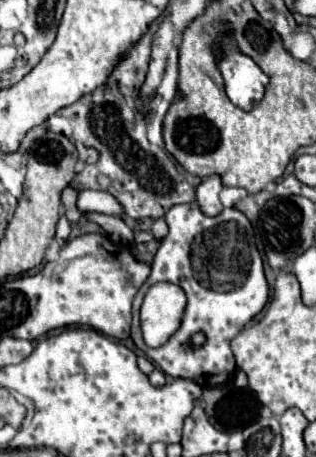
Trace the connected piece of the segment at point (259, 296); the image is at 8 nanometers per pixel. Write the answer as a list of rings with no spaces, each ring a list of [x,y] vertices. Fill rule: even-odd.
[[[197,203],[171,207],[165,221],[169,225],[169,233],[165,239],[161,239],[159,251],[151,265],[151,275],[133,301],[131,339],[167,375],[175,379],[195,379],[195,383],[201,387],[221,385],[235,373],[235,359],[229,341],[265,307],[269,299],[269,285],[255,245],[251,221],[235,207],[225,209],[215,217],[207,217],[201,213]],[[161,281],[179,285],[187,293],[187,307],[181,327],[171,335],[171,339],[163,347],[151,349],[141,337],[139,307],[147,289]],[[197,331],[207,335],[207,343],[199,349],[189,347],[191,335]]]

